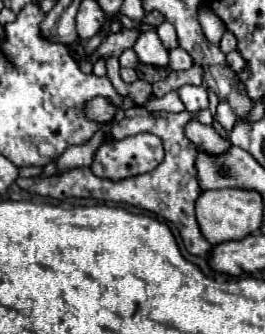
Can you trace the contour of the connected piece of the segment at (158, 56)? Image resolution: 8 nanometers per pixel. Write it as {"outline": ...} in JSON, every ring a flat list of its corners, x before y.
{"outline":[[142,33,134,45,134,51,140,63,154,65,154,67,158,63,168,63,168,49,160,43,156,33]]}

